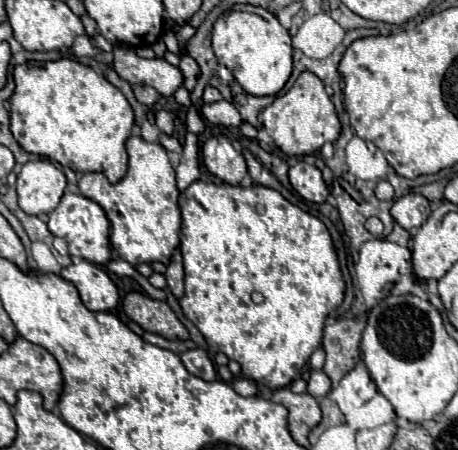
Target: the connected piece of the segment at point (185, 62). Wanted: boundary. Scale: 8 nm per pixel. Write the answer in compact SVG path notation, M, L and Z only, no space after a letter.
M184 54L184 56L180 58L180 70L184 72L184 86L186 86L186 90L192 92L194 86L196 86L196 74L198 74L198 70L200 70L198 64L194 62L192 56Z

